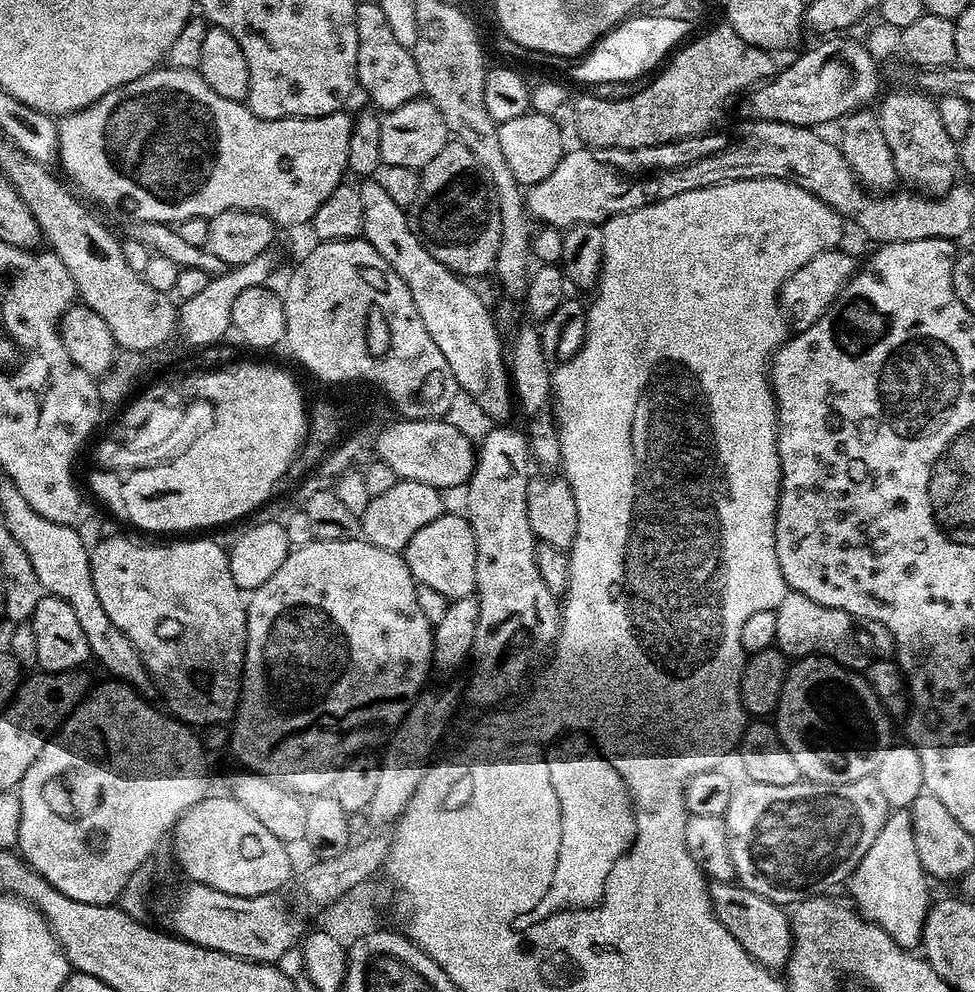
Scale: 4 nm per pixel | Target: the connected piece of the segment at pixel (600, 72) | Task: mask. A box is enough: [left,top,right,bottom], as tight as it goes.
[571,12,693,84]

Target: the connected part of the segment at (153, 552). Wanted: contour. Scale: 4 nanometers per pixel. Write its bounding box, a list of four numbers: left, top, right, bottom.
[90,535,248,726]

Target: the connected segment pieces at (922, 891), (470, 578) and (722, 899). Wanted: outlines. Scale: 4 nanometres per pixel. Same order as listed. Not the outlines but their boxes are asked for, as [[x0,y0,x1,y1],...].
[[846,811,930,950],[403,514,476,602],[708,881,792,970]]

